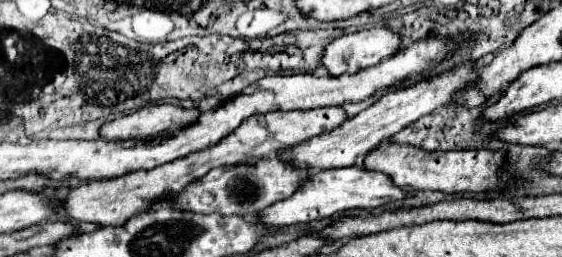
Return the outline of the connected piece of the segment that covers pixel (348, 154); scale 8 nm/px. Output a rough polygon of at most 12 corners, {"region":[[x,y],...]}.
{"region":[[474,64],[396,88],[336,130],[280,154],[312,170],[354,166],[448,104]]}

